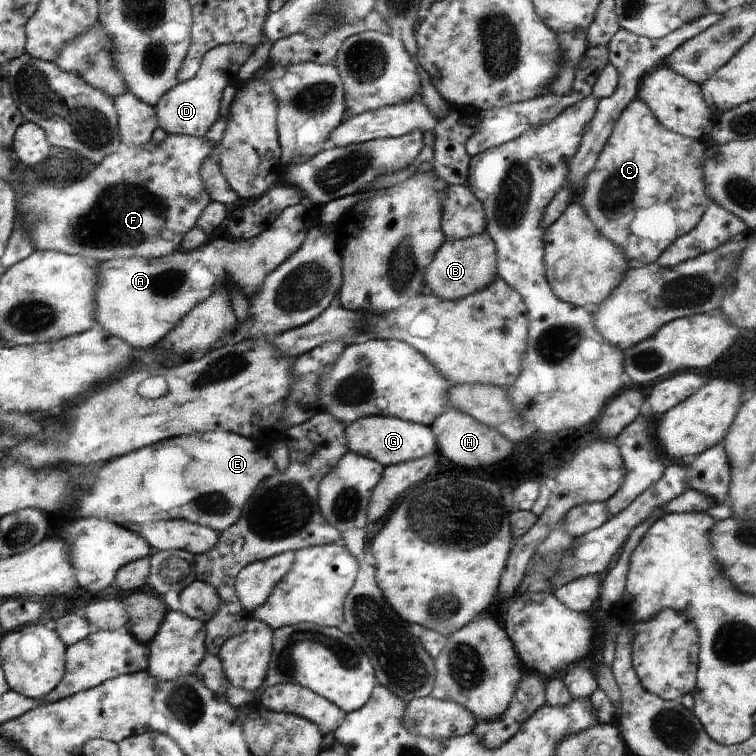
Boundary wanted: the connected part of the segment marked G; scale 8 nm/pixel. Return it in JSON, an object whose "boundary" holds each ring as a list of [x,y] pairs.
{"boundary":[[[367,416],[346,425],[346,446],[349,452],[370,457],[383,466],[438,454],[437,434],[431,426],[388,416]]]}

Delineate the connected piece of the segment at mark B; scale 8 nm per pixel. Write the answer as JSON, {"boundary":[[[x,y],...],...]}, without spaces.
{"boundary":[[[485,232],[464,240],[445,239],[445,243],[434,256],[433,263],[424,272],[429,293],[441,297],[442,300],[460,300],[476,295],[496,280],[496,250],[493,238]]]}

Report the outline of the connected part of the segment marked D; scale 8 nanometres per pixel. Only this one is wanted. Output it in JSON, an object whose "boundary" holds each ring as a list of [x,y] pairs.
{"boundary":[[[227,44],[214,47],[204,56],[204,62],[193,79],[178,83],[155,106],[158,127],[168,135],[204,137],[220,118],[222,92],[228,84],[237,81],[238,70],[248,60],[252,49],[244,44]]]}

